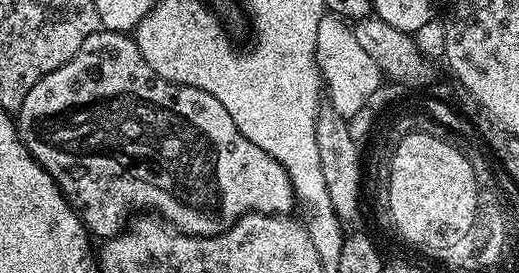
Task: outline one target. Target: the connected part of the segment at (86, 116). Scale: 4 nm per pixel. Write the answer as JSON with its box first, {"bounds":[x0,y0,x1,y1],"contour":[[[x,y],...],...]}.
{"bounds":[17,29,297,237],"contour":[[[102,29],[95,31],[89,37],[85,37],[81,49],[77,49],[77,53],[69,61],[65,61],[65,65],[61,65],[61,69],[53,69],[53,73],[41,77],[41,81],[37,81],[37,85],[33,85],[33,89],[29,89],[25,101],[19,107],[17,130],[25,149],[53,177],[53,181],[63,191],[67,202],[74,207],[80,219],[83,220],[88,232],[94,233],[96,236],[98,236],[97,234],[103,235],[102,237],[117,235],[124,230],[125,224],[132,216],[146,211],[165,220],[175,230],[183,231],[187,235],[220,235],[223,231],[229,230],[243,215],[252,213],[291,215],[294,207],[297,207],[291,178],[285,173],[283,166],[273,157],[269,157],[269,153],[265,153],[265,149],[253,145],[253,141],[249,141],[249,137],[245,137],[241,133],[241,129],[237,129],[237,125],[233,125],[233,117],[229,117],[225,105],[221,105],[221,101],[217,101],[217,97],[209,97],[209,93],[205,93],[201,89],[180,83],[171,83],[165,77],[161,77],[149,66],[149,61],[145,61],[145,57],[141,57],[141,49],[135,44],[134,38],[122,31]]]}

